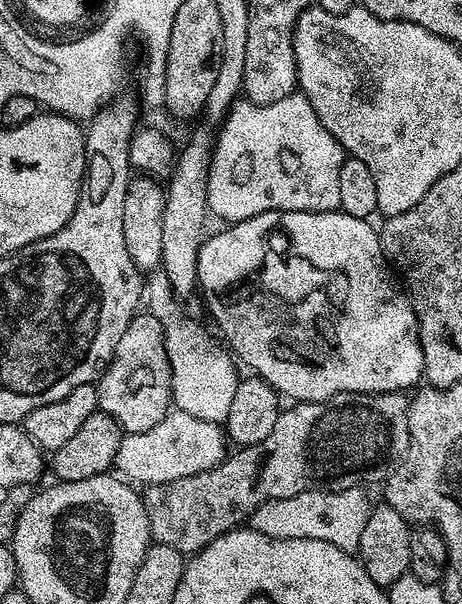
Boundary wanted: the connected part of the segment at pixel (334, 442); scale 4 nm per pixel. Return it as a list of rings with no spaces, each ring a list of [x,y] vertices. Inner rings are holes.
[[[396,391],[339,393],[323,401],[294,402],[286,406],[275,421],[275,429],[271,429],[263,441],[234,450],[234,455],[232,452],[222,463],[203,473],[144,488],[143,498],[152,542],[171,545],[171,549],[189,557],[215,541],[215,537],[242,526],[252,517],[255,509],[259,509],[259,505],[272,499],[295,497],[304,491],[342,491],[361,487],[365,483],[380,484],[389,478],[390,471],[409,448],[408,412],[409,399]]]

